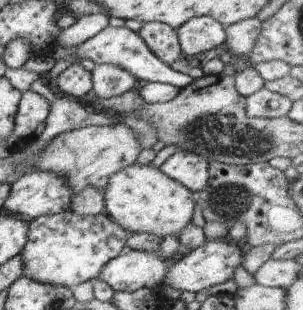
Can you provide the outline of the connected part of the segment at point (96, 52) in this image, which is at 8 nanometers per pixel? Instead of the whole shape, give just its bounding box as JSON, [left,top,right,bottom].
[52,26,193,90]

